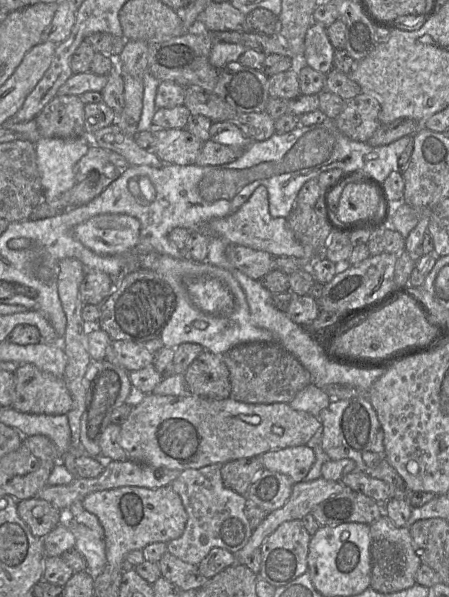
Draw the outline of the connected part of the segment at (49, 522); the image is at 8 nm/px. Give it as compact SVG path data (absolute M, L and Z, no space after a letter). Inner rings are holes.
M38 497L18 501L17 511L31 533L41 539L60 525L66 516L64 512Z

